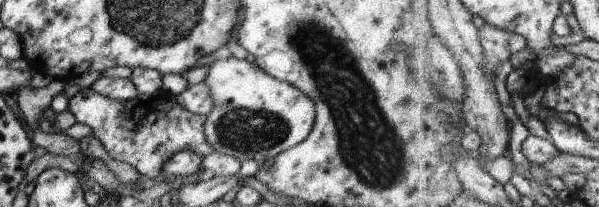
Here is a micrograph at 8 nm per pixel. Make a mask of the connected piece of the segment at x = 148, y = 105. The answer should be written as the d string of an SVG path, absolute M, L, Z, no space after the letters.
M84 88L68 99L67 111L74 115L75 122L92 129L91 134L102 144L111 159L128 163L139 175L153 179L160 174L162 163L168 161L174 151L188 149L200 157L213 153L204 139L205 117L186 111L178 105L175 97L163 90L146 96L137 93L132 100L123 104Z

